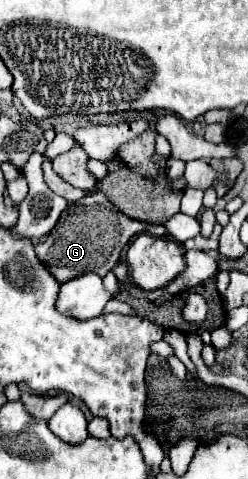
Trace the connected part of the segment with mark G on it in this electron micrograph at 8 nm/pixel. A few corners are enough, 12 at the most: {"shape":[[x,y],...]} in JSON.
{"shape":[[104,195],[68,205],[36,253],[62,283],[104,277],[142,231]]}

